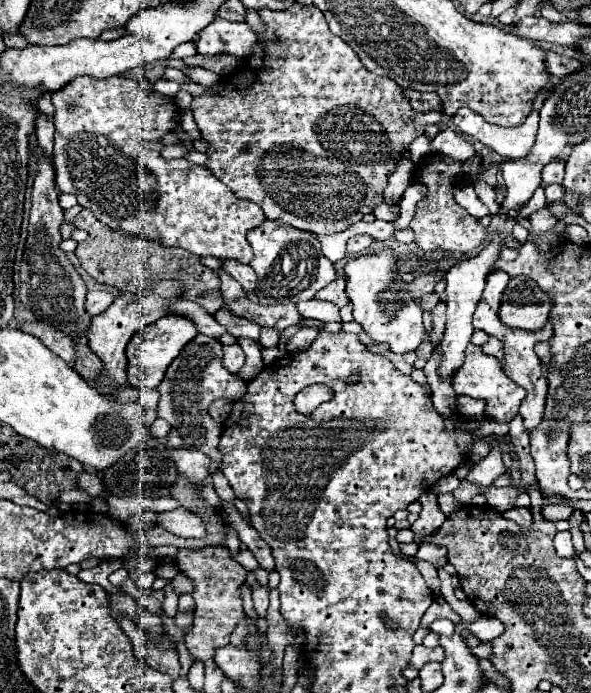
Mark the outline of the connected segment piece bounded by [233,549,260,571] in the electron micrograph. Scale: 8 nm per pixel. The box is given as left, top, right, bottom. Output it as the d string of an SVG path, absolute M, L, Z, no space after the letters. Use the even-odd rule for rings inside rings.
M248 549L241 551L238 555L233 556L233 558L239 562L247 571L260 569L258 561L256 558L254 558L254 555Z

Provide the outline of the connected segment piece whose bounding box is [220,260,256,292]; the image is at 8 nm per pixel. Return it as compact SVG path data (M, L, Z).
M220 260L222 270L230 274L234 280L242 284L244 290L254 290L256 288L256 272L248 264L238 264L238 260Z

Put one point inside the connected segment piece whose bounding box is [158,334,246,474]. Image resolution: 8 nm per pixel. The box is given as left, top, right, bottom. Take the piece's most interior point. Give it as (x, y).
(197, 378)

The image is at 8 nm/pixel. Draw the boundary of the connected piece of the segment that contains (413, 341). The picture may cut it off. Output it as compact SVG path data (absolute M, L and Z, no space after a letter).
M384 248L380 254L362 256L350 260L344 268L346 272L346 294L354 306L354 320L362 330L376 342L388 342L392 352L406 354L416 350L424 338L422 326L422 308L418 300L410 300L410 294L404 290L406 282L398 282L398 258L390 248Z

